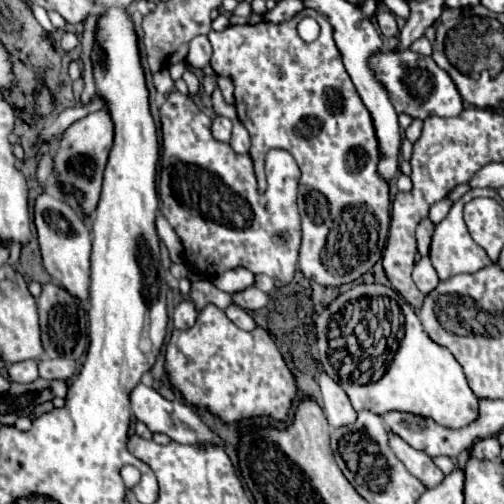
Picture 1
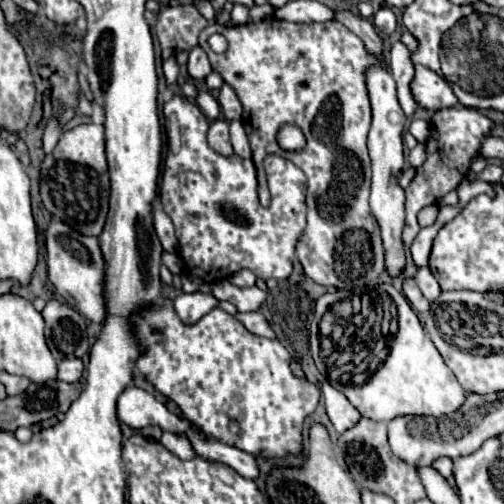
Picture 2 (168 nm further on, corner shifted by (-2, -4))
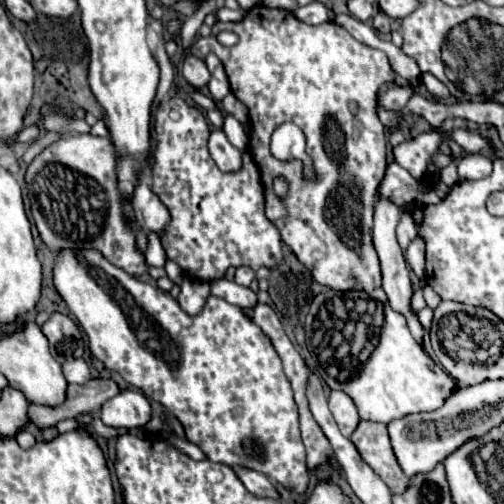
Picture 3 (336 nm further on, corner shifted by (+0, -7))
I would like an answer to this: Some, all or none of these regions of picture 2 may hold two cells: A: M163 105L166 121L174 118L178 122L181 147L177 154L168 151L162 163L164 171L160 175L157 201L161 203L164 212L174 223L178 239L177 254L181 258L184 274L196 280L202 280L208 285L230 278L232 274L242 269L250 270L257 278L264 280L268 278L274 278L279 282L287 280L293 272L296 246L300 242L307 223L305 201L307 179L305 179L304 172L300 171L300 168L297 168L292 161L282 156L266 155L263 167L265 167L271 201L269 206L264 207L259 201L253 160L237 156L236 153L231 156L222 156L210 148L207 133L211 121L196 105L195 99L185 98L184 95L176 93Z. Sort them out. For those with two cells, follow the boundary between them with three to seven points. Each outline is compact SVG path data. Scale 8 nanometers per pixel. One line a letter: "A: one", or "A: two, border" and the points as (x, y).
A: one

